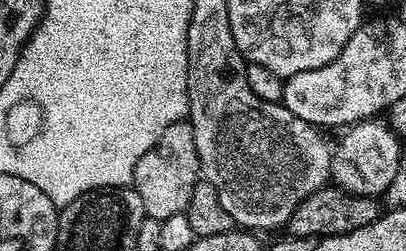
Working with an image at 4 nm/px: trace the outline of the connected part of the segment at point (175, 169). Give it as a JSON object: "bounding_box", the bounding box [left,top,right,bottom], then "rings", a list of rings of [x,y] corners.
{"bounding_box":[131,121,201,220],"rings":[[[182,121],[175,125],[167,125],[167,129],[163,129],[163,137],[159,137],[157,144],[147,153],[143,153],[143,157],[139,157],[131,186],[139,193],[146,216],[163,220],[184,212],[191,201],[191,189],[195,189],[200,178],[201,162],[195,149],[193,127],[187,121]]]}

